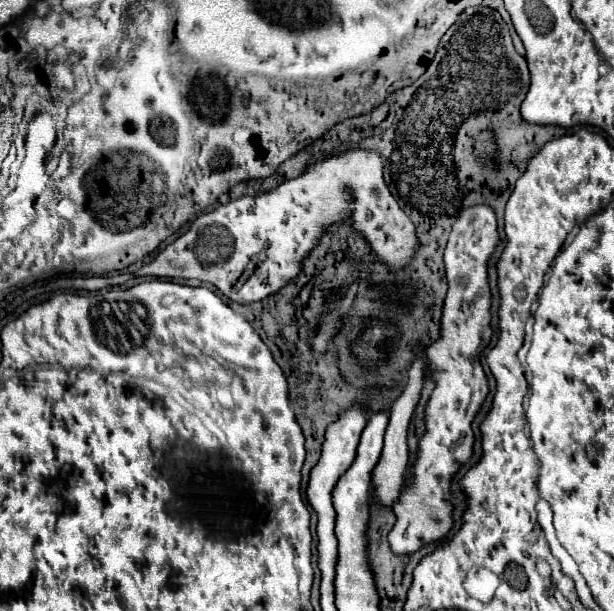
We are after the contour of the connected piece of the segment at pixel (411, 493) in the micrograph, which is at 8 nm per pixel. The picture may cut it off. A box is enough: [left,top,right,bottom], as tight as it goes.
[389,206,497,554]

